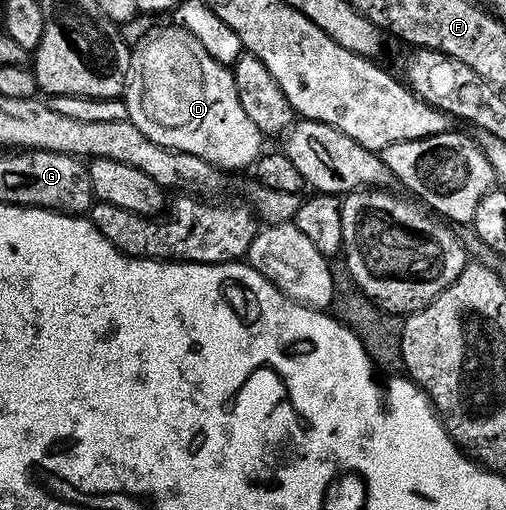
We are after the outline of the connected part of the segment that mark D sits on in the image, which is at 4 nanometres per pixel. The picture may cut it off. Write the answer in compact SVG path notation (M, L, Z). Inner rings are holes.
M172 22L158 23L144 40L138 40L129 50L129 69L125 72L123 99L127 106L128 120L135 122L151 142L177 152L195 154L222 170L247 169L263 152L263 137L259 126L247 118L235 90L235 78L226 65L215 62L203 50L203 42L187 34Z

